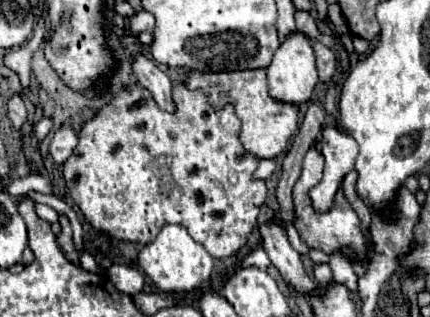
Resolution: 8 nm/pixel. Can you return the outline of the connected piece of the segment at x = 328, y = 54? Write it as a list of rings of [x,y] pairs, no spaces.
[[[309,38],[309,42],[313,42],[313,52],[315,52],[315,58],[317,58],[319,78],[323,82],[329,82],[333,78],[333,74],[337,74],[337,56],[335,56],[333,50],[323,46],[319,40]]]

